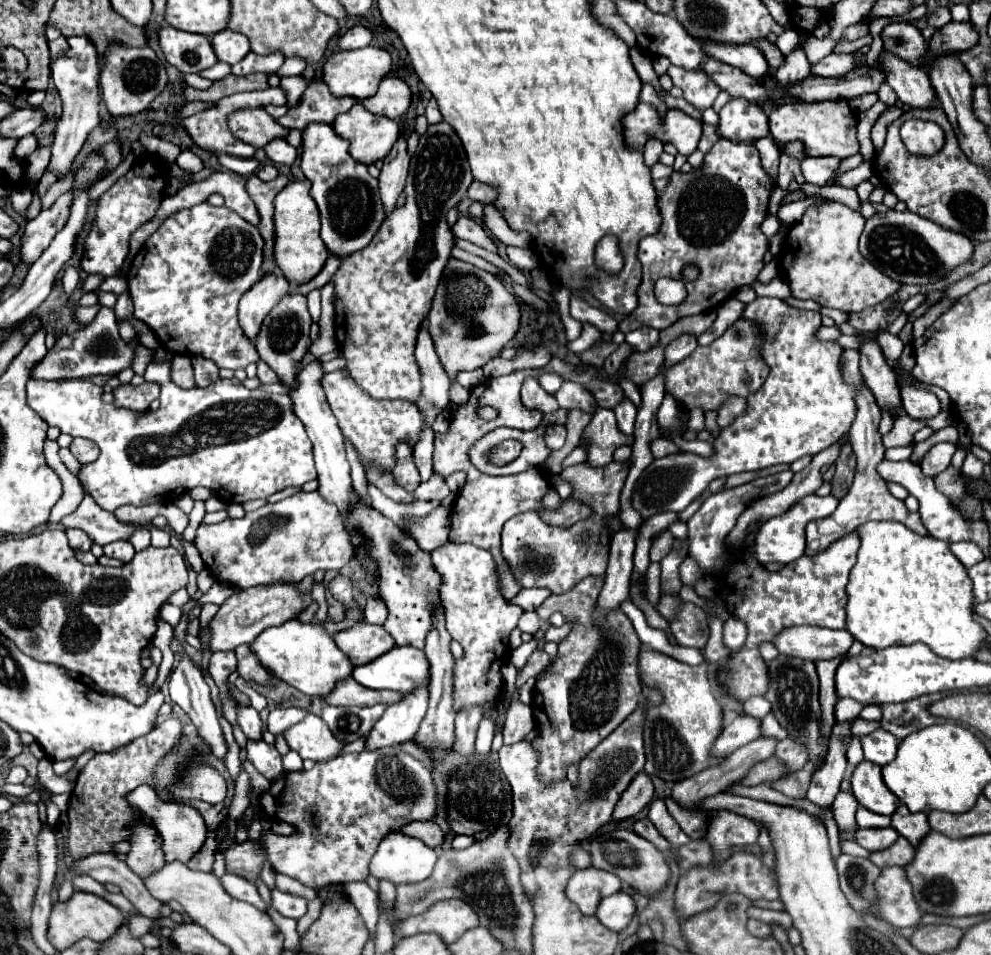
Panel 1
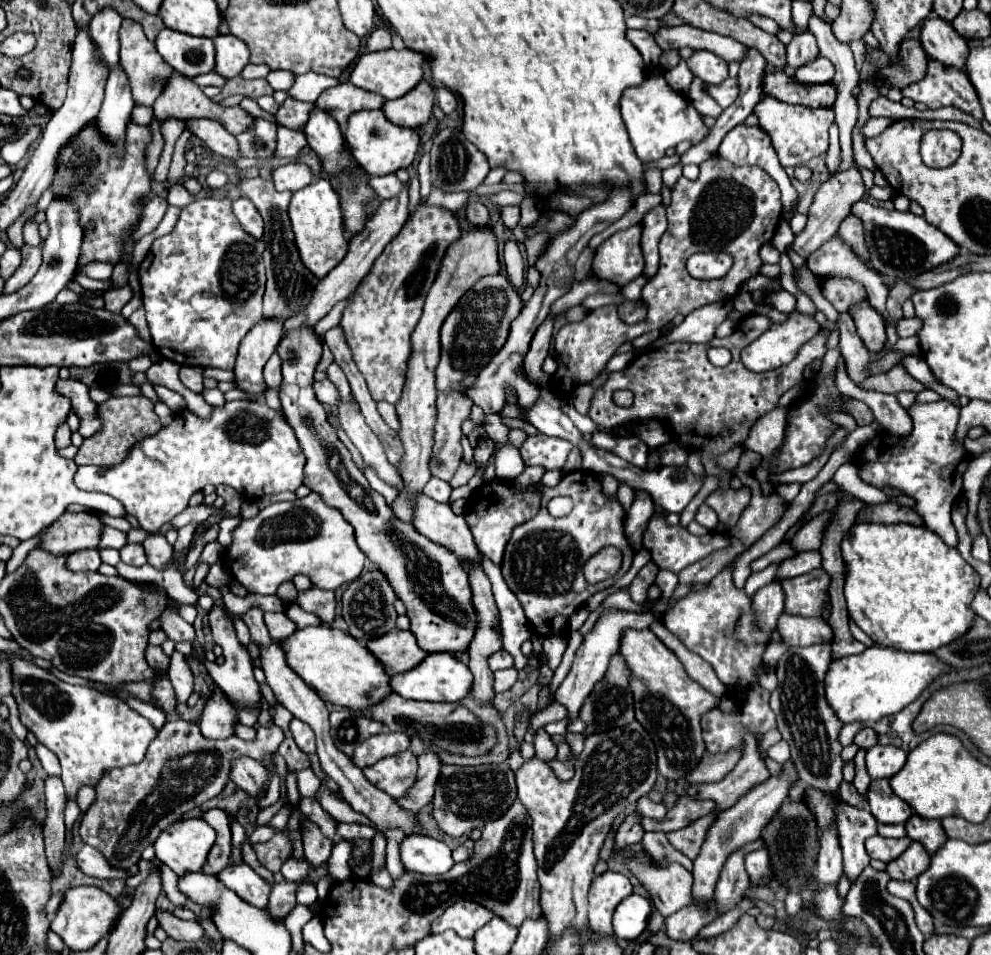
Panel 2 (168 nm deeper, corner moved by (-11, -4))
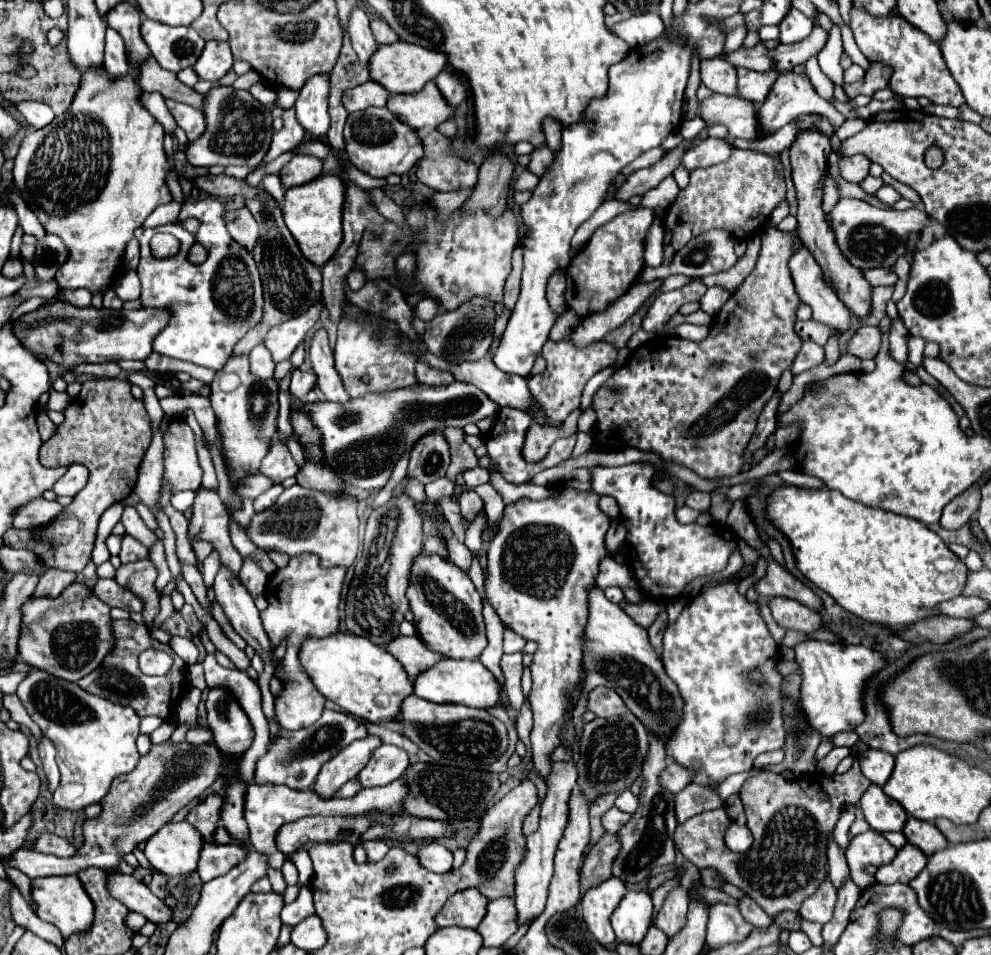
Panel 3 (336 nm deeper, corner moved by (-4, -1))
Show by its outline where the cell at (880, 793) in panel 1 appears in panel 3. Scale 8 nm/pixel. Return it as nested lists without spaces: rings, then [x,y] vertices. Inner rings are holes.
[[[871,786],[865,796],[861,796],[861,810],[869,826],[883,834],[883,832],[901,832],[907,820],[907,812],[897,804],[893,798],[885,796],[881,786]]]

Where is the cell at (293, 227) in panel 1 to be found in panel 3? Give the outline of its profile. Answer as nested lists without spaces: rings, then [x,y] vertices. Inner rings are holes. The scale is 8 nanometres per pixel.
[[[323,174],[319,176],[319,180],[295,186],[285,192],[285,202],[283,202],[285,226],[289,228],[303,256],[309,262],[323,266],[339,248],[343,240],[343,228],[341,228],[343,204],[345,204],[345,182],[341,180],[341,176],[333,174]]]

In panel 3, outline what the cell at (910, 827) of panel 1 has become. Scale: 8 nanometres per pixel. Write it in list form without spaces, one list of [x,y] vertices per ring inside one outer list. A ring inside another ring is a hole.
[[[909,818],[905,828],[903,828],[903,834],[907,838],[909,844],[917,846],[925,856],[931,856],[933,852],[939,852],[943,848],[947,848],[947,840],[945,836],[937,830],[935,824],[931,822],[925,822],[925,820],[917,820],[917,818]]]

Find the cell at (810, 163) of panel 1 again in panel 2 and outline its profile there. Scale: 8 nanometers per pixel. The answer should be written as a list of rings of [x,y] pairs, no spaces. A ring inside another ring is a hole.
[[[832,125],[832,131],[830,131],[830,149],[826,153],[826,167],[828,167],[828,173],[832,175],[838,165],[840,165],[840,145],[838,145],[838,127]]]

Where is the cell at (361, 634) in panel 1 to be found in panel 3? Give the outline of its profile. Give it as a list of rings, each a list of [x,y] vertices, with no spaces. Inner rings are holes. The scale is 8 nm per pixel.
[[[397,636],[397,640],[389,644],[387,652],[391,652],[403,664],[411,678],[417,678],[421,672],[443,660],[443,654],[429,650],[419,636]]]

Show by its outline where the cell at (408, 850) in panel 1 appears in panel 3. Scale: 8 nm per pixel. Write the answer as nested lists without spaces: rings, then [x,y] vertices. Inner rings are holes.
[[[439,842],[423,844],[423,850],[419,852],[417,858],[431,872],[449,872],[451,864],[453,864],[453,854]]]

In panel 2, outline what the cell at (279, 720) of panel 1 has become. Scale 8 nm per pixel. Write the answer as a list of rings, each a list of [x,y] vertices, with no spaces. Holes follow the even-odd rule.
[[[168,721],[150,743],[142,763],[112,769],[102,775],[96,785],[96,799],[82,815],[80,837],[86,845],[98,849],[114,867],[128,869],[140,861],[144,847],[152,845],[170,823],[182,817],[182,813],[216,797],[224,789],[232,755],[248,755],[260,761],[262,755],[274,753],[282,739],[284,733],[278,725],[270,729],[258,727],[256,739],[248,743],[238,737],[212,741],[200,733],[196,723]]]

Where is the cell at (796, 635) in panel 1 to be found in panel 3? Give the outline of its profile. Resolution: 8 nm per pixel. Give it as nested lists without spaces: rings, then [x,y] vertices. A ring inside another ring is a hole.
[[[783,596],[771,598],[769,608],[777,624],[781,624],[787,630],[799,630],[805,634],[813,634],[821,626],[821,616],[813,608],[793,598],[783,598]]]

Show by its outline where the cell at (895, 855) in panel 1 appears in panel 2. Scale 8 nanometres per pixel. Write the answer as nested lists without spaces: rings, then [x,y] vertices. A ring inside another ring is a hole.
[[[912,841],[912,845],[894,861],[888,863],[886,871],[892,879],[904,879],[904,881],[912,881],[916,879],[930,863],[930,855],[924,849],[922,843]]]

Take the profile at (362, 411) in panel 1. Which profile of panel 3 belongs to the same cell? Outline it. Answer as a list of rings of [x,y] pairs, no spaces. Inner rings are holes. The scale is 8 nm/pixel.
[[[295,370],[293,372],[293,378],[291,378],[291,396],[297,398],[297,400],[303,400],[303,396],[315,386],[315,376],[313,372],[301,372],[301,370]]]

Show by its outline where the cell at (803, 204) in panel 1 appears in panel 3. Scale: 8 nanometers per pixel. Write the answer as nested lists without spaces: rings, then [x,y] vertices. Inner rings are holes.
[[[851,198],[839,200],[829,214],[837,246],[841,248],[843,256],[861,272],[881,266],[891,268],[895,260],[905,252],[907,234],[921,232],[927,226],[927,220],[929,220],[927,214],[917,208],[899,212],[893,208],[875,208],[863,200],[851,200]]]

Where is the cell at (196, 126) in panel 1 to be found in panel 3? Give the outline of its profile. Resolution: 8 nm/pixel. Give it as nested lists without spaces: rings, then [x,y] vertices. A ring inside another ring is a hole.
[[[167,100],[167,108],[173,114],[177,126],[181,126],[189,138],[189,142],[197,140],[197,136],[201,136],[201,132],[205,130],[205,118],[201,116],[201,112],[189,104],[181,104],[175,100]]]

